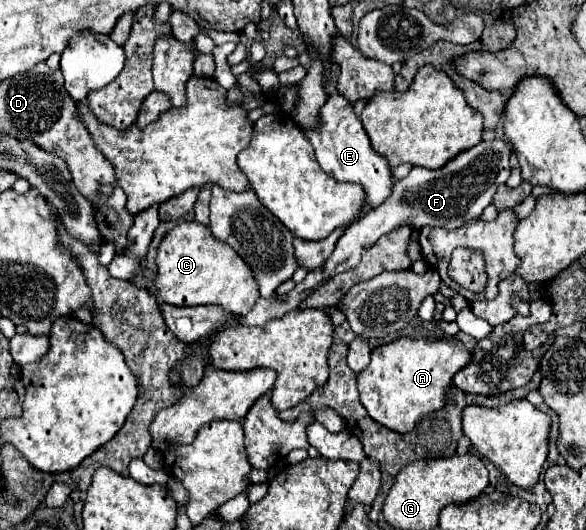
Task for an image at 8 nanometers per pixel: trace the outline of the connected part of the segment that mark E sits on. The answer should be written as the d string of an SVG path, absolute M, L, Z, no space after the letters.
M333 94L321 106L319 118L321 118L321 126L303 130L303 134L311 142L311 146L315 148L317 162L321 164L321 168L329 176L333 176L335 180L359 182L367 192L365 210L379 206L391 194L391 188L393 188L391 168L389 168L387 160L371 148L371 142L369 142L369 136L367 136L363 124L361 124L361 118L357 118L357 114L353 112L353 104L349 104L339 94Z

